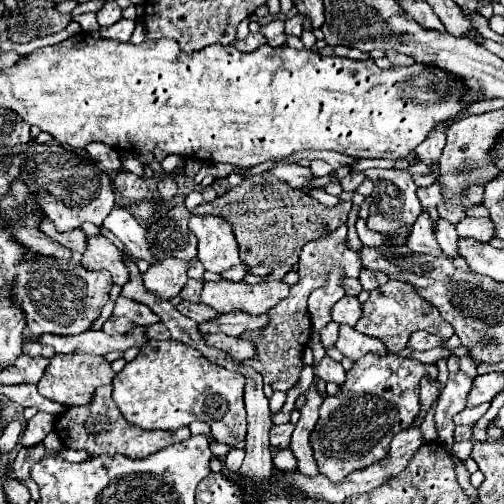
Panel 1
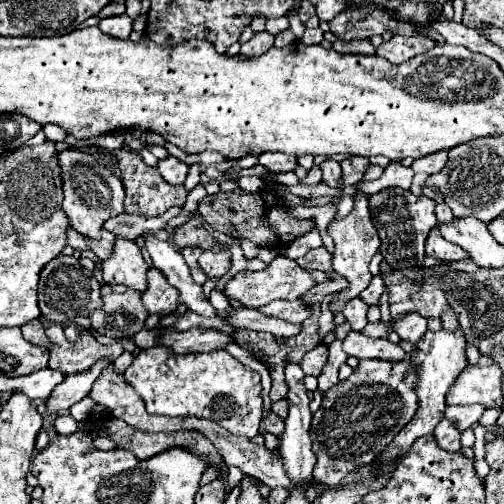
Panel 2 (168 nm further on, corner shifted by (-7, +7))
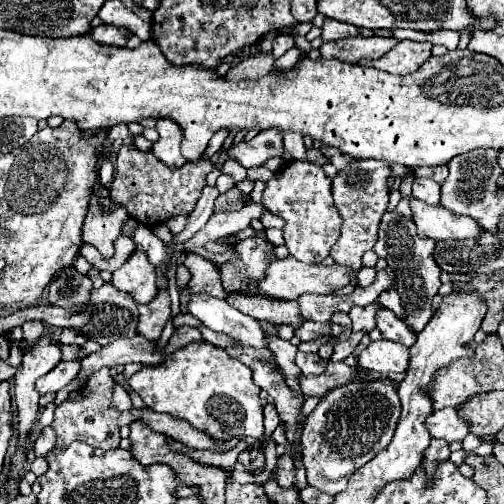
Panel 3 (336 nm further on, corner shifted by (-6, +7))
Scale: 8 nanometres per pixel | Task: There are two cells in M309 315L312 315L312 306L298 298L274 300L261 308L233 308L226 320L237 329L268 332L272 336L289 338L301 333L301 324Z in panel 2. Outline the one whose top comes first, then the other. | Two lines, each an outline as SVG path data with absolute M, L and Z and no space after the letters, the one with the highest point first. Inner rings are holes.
M301 298L295 300L274 300L262 306L260 311L277 319L302 324L309 315L312 315L312 306L306 305Z
M244 307L234 309L226 318L227 323L237 329L268 332L272 336L295 337L301 333L301 324L290 323L286 320L265 315L260 308Z

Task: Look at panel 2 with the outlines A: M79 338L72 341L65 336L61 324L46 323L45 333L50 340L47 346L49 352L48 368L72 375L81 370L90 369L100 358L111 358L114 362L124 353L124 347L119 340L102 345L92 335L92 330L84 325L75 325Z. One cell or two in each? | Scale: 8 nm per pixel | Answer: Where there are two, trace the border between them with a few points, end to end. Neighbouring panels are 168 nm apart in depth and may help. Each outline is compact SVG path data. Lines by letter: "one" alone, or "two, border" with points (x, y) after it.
A: one

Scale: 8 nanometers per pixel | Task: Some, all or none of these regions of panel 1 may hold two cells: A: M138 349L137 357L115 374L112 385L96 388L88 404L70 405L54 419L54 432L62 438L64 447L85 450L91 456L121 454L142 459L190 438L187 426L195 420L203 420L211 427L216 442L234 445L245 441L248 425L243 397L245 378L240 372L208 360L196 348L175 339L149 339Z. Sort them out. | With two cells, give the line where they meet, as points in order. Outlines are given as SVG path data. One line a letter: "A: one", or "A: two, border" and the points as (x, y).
A: two, border (112, 385), (112, 400), (131, 424), (149, 430), (172, 431), (186, 427)

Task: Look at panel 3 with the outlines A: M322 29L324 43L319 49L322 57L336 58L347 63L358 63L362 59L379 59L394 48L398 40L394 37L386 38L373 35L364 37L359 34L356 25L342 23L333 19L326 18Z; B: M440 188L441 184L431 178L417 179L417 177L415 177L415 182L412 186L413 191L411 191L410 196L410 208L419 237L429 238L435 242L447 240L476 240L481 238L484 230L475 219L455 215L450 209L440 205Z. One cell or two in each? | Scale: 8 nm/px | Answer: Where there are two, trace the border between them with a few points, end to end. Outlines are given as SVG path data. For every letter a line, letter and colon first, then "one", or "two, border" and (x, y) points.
A: two, border (359, 35), (341, 38), (324, 41)
B: two, border (410, 197), (413, 196), (428, 204), (439, 205)

